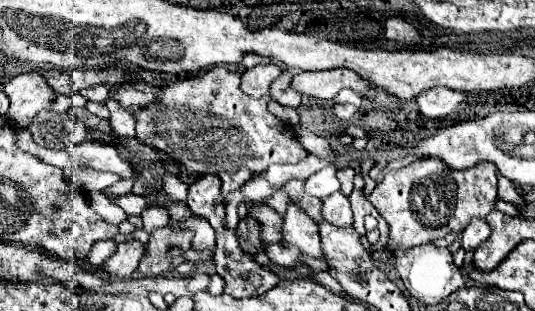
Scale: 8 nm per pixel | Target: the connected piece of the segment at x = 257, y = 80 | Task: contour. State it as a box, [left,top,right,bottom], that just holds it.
[242,65,282,97]

